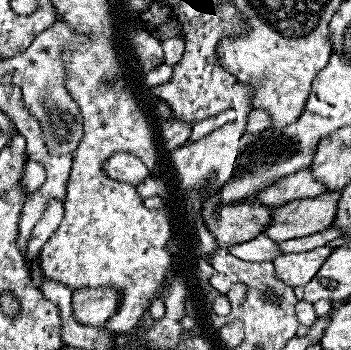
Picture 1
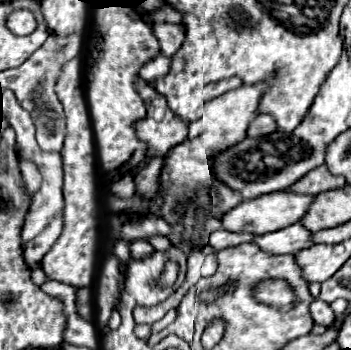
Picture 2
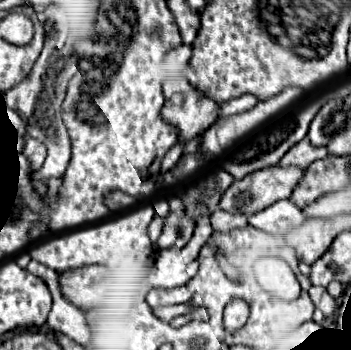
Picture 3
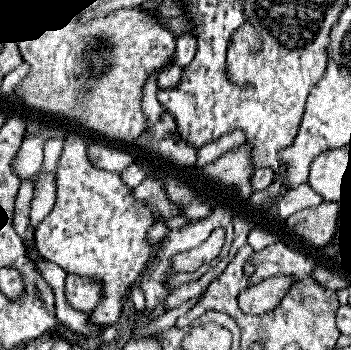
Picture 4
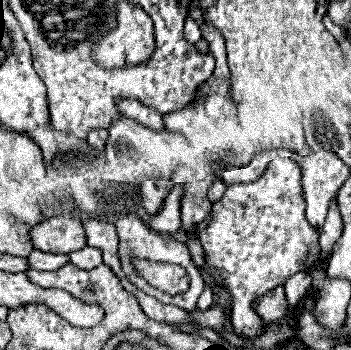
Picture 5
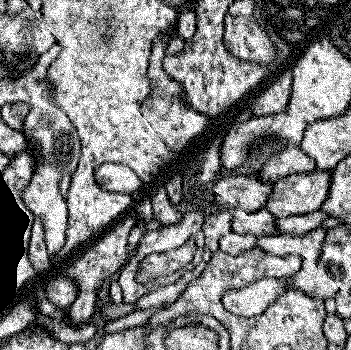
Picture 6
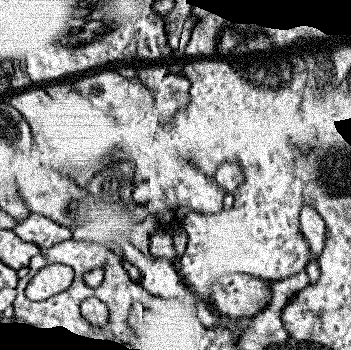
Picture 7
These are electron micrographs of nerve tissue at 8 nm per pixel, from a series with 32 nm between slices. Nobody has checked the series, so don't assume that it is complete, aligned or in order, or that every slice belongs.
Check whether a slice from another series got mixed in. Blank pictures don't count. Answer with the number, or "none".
none

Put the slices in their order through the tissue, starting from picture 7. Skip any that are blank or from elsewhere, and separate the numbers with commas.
7, 3, 2, 1, 4, 6, 5

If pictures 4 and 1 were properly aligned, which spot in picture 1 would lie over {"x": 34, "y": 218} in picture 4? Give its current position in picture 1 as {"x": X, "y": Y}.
{"x": 37, "y": 237}

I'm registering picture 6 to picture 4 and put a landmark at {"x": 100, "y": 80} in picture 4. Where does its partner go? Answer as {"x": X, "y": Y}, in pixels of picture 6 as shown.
{"x": 109, "y": 48}

